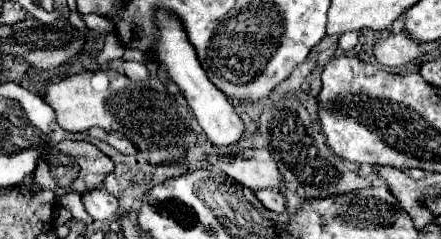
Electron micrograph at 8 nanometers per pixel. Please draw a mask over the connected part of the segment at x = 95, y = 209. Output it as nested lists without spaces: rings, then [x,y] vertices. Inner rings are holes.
[[[93,188],[89,192],[81,194],[81,200],[85,204],[85,210],[93,220],[105,220],[117,214],[117,198],[111,196],[105,188]]]

